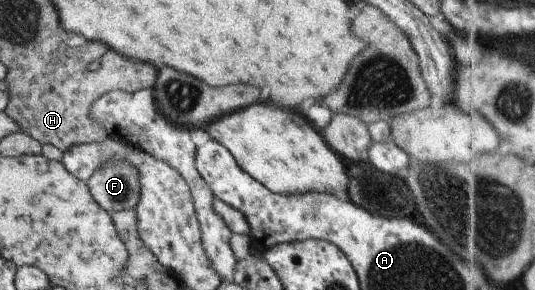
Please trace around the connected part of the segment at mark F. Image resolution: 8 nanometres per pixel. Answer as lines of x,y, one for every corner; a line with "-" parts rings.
111,161
93,172
87,179
87,189
93,201
110,214
137,205
139,197
139,175
137,169
123,161

